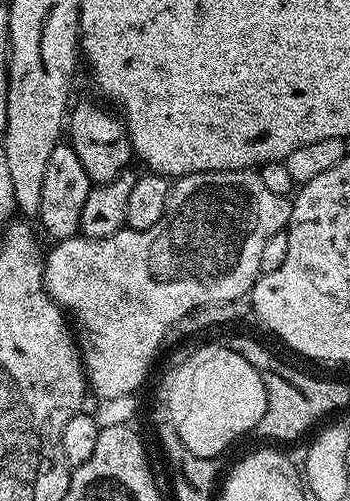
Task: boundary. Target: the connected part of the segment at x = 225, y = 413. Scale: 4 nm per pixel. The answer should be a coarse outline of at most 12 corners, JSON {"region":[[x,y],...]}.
{"region":[[225,344],[192,349],[176,436],[218,458],[265,416],[265,384]]}

